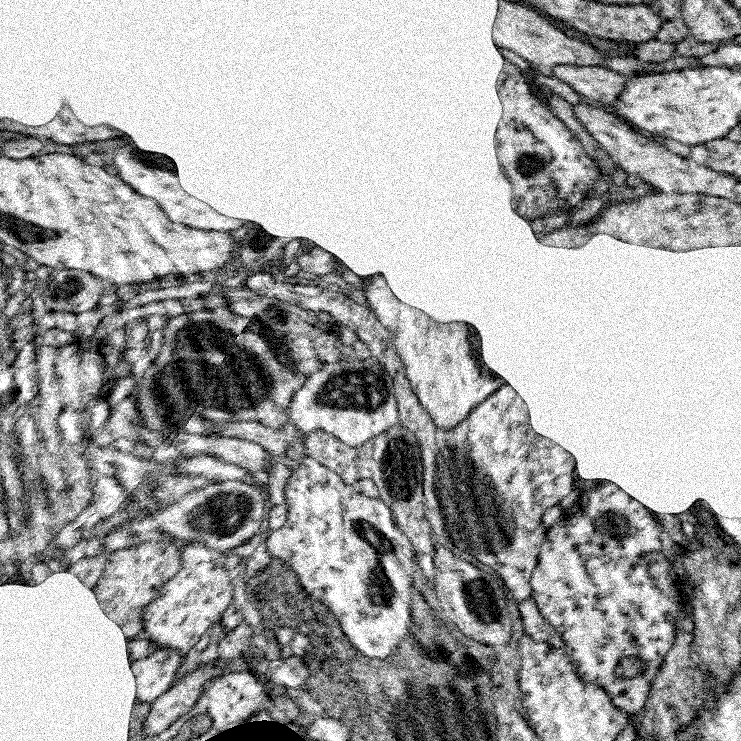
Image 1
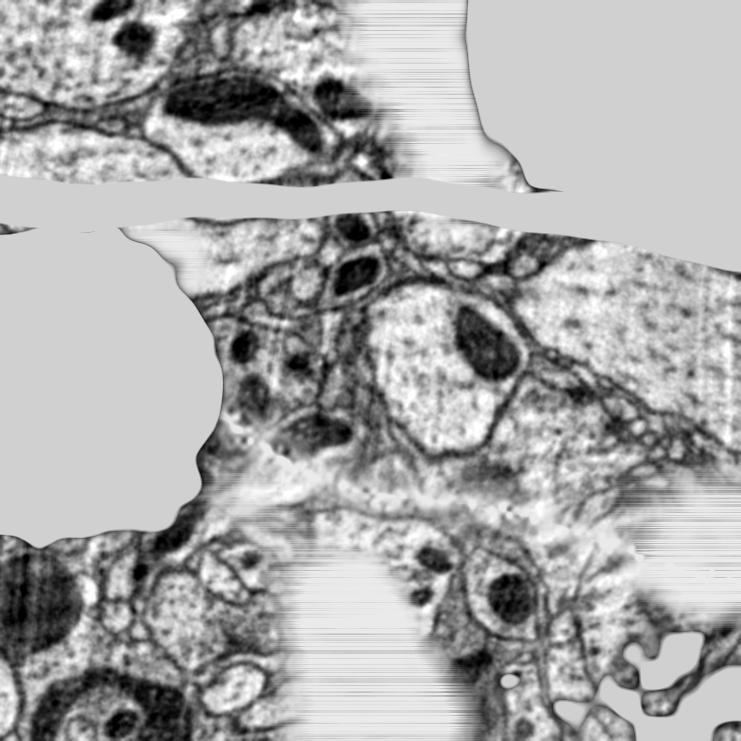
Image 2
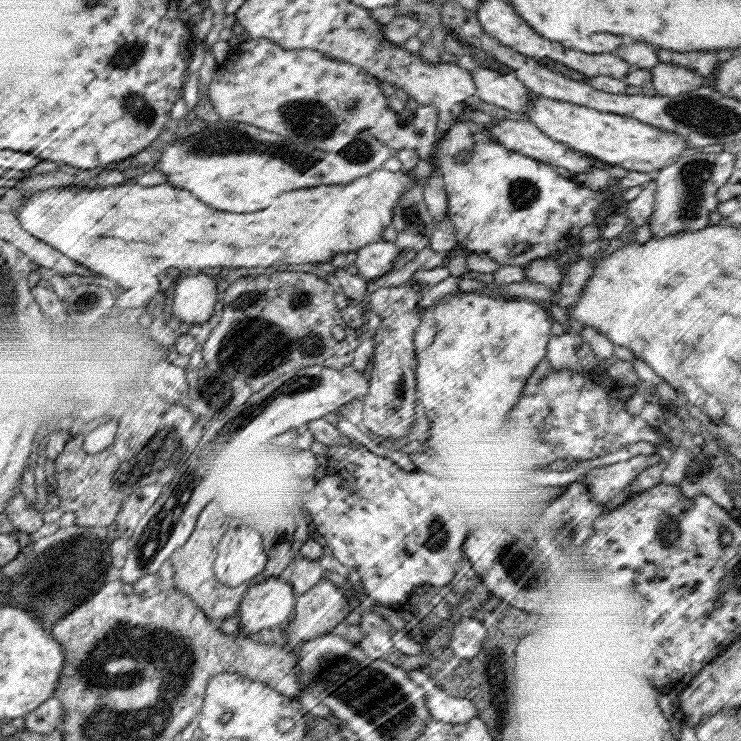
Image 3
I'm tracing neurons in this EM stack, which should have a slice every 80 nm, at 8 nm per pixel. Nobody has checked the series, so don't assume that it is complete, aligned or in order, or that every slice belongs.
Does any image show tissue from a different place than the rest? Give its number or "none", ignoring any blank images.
none

